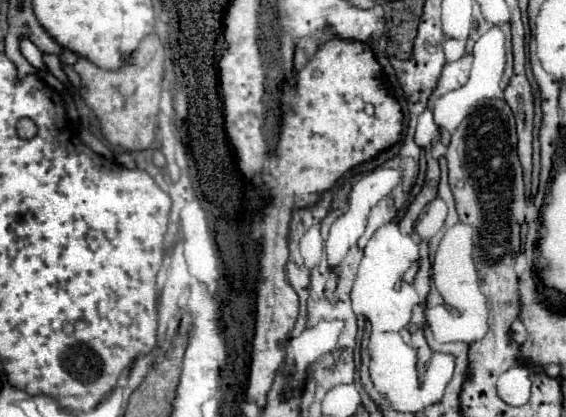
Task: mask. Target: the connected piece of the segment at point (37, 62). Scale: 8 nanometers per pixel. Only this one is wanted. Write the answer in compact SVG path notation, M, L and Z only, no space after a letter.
M20 36L20 52L36 70L48 70L46 64L44 64L42 52L34 46L34 42L30 42L28 36Z

